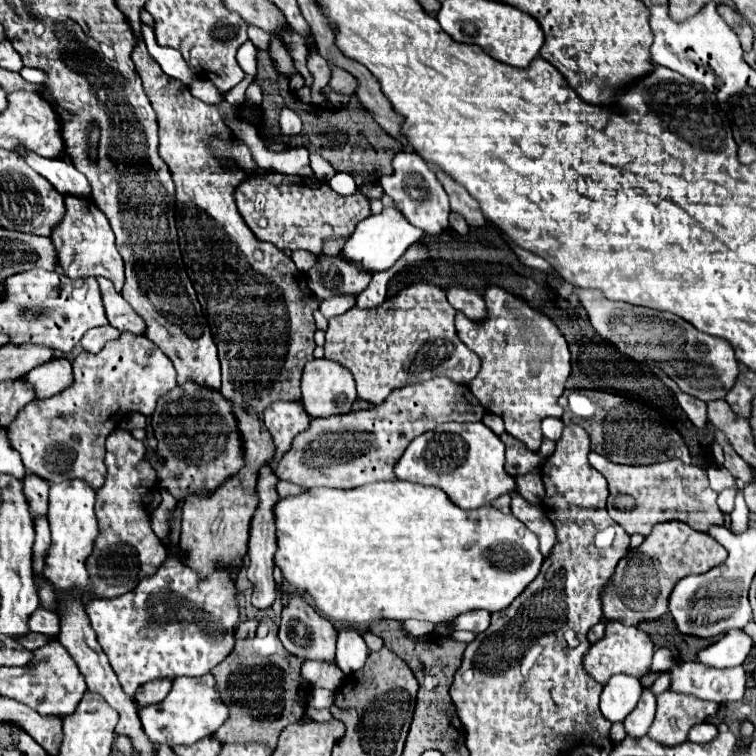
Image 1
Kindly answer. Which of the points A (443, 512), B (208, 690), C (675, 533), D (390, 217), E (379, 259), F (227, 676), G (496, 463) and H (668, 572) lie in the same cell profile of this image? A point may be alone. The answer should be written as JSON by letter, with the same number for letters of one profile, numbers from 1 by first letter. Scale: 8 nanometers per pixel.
{"A":1,"B":2,"C":3,"D":4,"E":4,"F":5,"G":6,"H":3}

